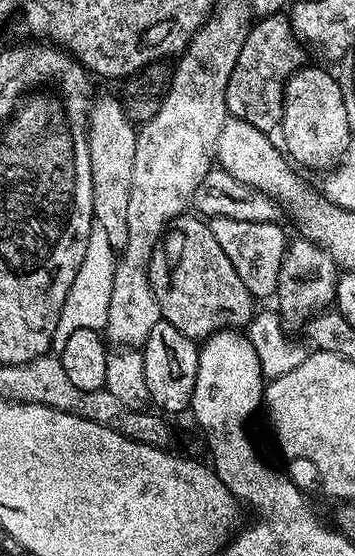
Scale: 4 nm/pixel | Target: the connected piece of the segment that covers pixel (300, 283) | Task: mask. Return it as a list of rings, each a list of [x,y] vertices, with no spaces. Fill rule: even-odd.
[[[297,236],[296,241],[289,240],[284,247],[282,267],[278,271],[278,287],[274,294],[275,308],[283,318],[285,326],[307,326],[317,311],[324,311],[336,300],[336,278],[338,270],[334,259],[305,237]]]

